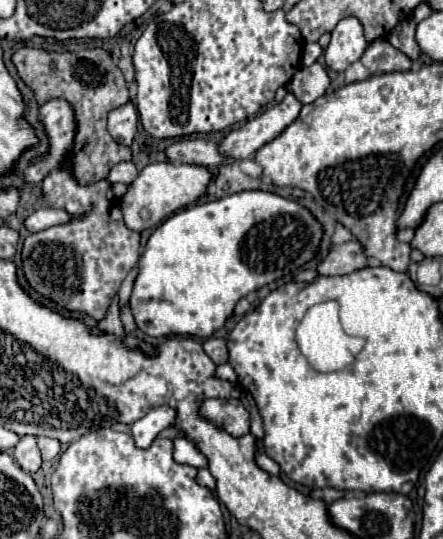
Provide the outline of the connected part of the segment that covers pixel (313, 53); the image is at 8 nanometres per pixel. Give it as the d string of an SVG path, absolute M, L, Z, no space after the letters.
M306 43L304 47L304 53L302 53L302 63L304 65L312 65L322 53L322 47L318 43Z

